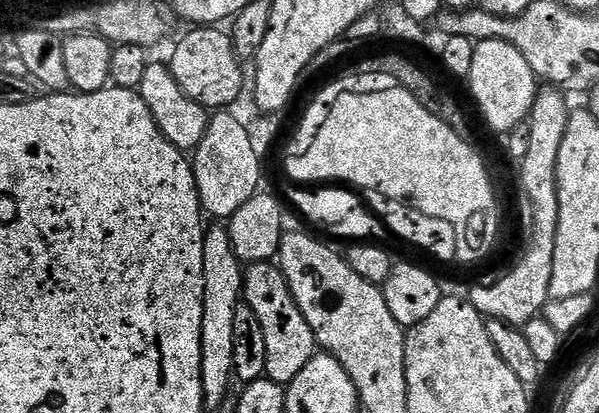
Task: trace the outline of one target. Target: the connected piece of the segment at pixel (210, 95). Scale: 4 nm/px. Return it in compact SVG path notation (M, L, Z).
M196 25L180 39L180 44L172 51L172 60L170 66L174 81L178 81L178 85L182 89L182 93L186 93L186 97L190 97L194 101L198 101L202 106L209 109L228 109L233 105L232 102L239 97L243 91L246 91L246 83L244 87L244 67L242 59L237 52L236 46L232 43L231 34L227 30L221 29L216 25Z

